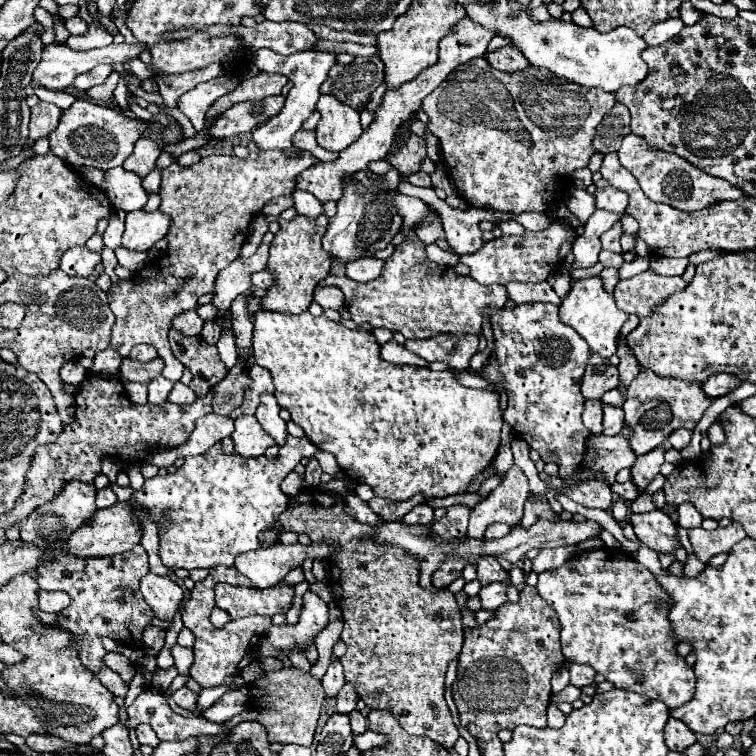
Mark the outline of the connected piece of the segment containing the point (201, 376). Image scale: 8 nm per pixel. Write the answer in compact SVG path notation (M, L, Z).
M171 329L169 343L171 343L173 355L185 367L191 369L193 381L189 383L189 387L195 391L197 397L205 395L205 391L209 391L209 387L217 385L225 377L227 367L219 359L217 347L205 343L203 337L185 337L179 331Z

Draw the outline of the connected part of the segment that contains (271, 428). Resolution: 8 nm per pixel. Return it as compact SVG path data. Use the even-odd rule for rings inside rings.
M263 393L261 395L261 405L257 407L257 421L261 423L261 427L275 439L275 443L279 447L285 445L285 439L287 439L287 425L285 421L279 417L279 403L275 399L275 395L269 395L269 393Z

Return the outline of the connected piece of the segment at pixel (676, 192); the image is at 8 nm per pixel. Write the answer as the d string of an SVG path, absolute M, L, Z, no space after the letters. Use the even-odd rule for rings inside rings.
M633 133L625 135L617 155L619 155L621 165L627 171L633 173L633 177L639 181L643 193L651 201L665 203L665 205L671 205L671 207L681 209L681 211L699 211L703 207L709 207L709 205L725 201L725 199L745 197L745 191L741 191L739 187L727 183L725 179L717 179L713 175L707 175L707 173L699 171L697 167L693 167L691 163L687 163L679 155L669 155L669 153L663 153L663 151L655 151L653 147L649 147L645 143L645 139L641 139Z

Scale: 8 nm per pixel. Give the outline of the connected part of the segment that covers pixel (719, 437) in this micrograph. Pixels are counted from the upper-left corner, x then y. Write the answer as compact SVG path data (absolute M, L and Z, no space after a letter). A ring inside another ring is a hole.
M719 421L711 423L711 427L707 429L707 437L711 439L711 443L723 443L725 441L725 431L723 431Z

